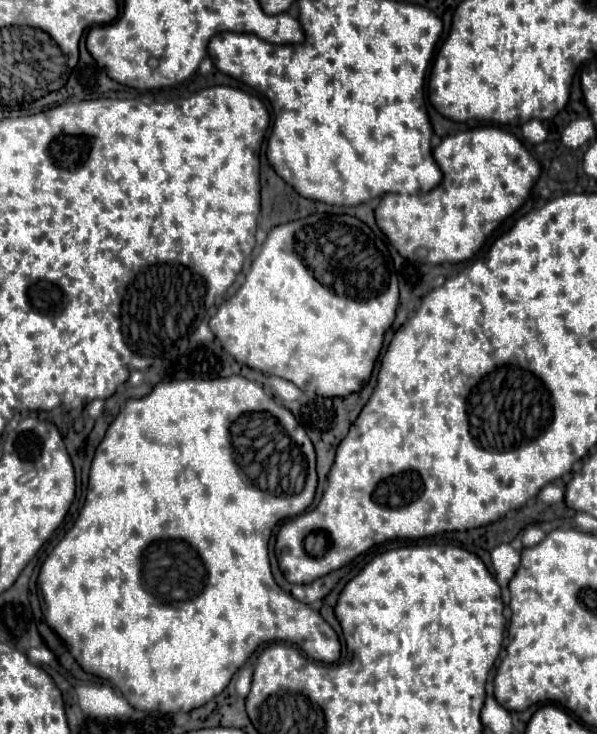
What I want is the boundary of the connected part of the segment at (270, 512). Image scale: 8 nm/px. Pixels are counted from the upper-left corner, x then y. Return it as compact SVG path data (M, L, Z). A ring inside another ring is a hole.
M241 375L227 377L227 379L209 379L209 381L185 379L185 381L157 383L149 395L127 401L127 407L121 409L117 419L109 425L105 439L97 447L91 473L89 473L87 499L83 509L75 525L67 531L67 535L59 541L59 545L49 553L39 573L39 587L45 601L45 621L67 643L69 653L87 673L109 679L135 709L143 709L143 711L157 711L161 707L161 713L177 713L177 711L189 713L205 705L229 685L231 677L251 657L251 653L259 645L269 641L283 639L287 643L297 645L299 649L305 649L305 653L319 663L337 663L341 657L341 643L333 627L309 605L293 599L289 593L281 589L275 583L271 575L271 565L269 565L269 537L273 527L287 517L303 513L313 503L315 489L317 489L317 471L315 471L315 449L311 439L307 437L305 429L297 423L297 419L291 415L291 411L275 403L275 399L267 395L259 383L249 381ZM245 413L273 415L277 423L283 427L291 445L295 445L295 449L291 447L287 449L287 453L271 453L271 469L267 467L241 469L237 459L233 457L231 425Z

